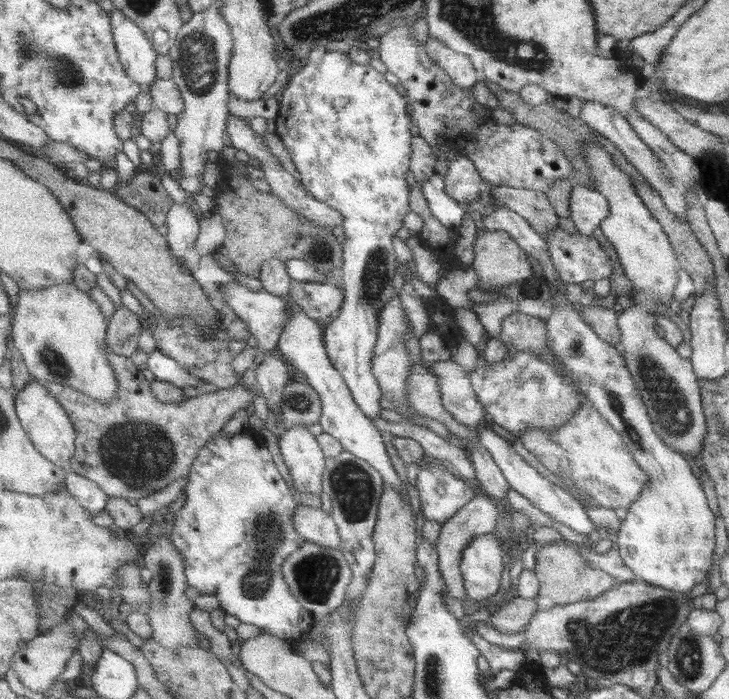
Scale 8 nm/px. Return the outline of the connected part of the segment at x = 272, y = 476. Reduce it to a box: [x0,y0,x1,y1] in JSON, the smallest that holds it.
[172,428,316,644]

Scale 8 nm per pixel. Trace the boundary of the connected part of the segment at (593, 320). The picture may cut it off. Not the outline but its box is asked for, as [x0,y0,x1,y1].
[582,306,620,349]

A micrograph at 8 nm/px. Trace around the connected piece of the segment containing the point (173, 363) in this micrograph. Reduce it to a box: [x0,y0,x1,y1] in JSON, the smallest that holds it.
[149,349,205,390]

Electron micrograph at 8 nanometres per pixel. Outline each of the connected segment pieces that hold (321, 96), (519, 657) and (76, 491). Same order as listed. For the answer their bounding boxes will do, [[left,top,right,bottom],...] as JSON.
[[276,52,417,422],[472,633,526,677],[67,468,111,512]]

